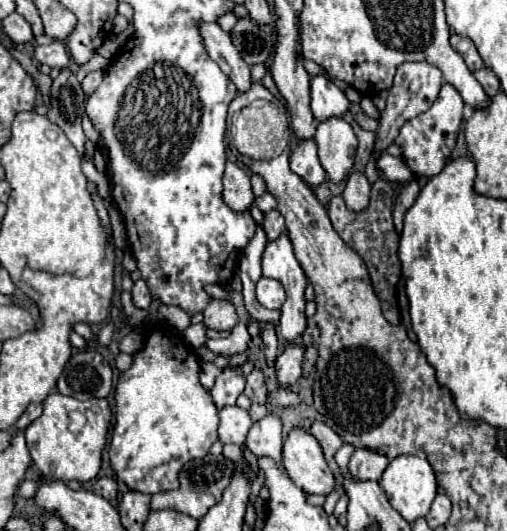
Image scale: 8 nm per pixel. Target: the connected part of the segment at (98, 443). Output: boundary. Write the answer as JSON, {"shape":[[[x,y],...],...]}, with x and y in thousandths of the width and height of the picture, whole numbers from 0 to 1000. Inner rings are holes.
{"shape":[[[101,740],[85,755],[85,778],[77,789],[69,789],[53,808],[53,838],[61,849],[61,864],[81,887],[81,895],[97,902],[120,902],[120,906],[179,906],[199,879],[199,849],[211,831],[211,808],[219,797],[219,770],[211,751],[183,751],[183,755],[152,755],[148,748],[128,748],[120,740]],[[136,774],[160,774],[172,785],[168,812],[140,815],[136,812]]]}

